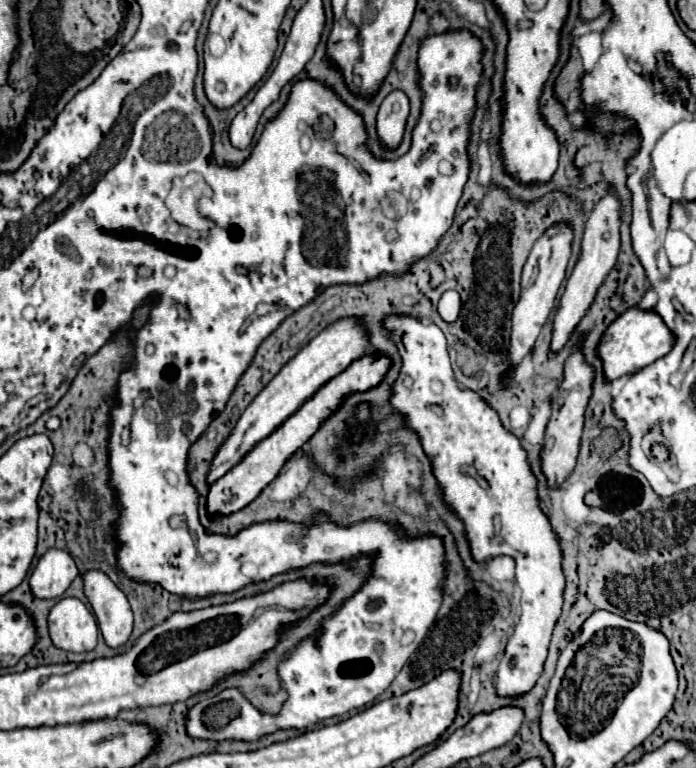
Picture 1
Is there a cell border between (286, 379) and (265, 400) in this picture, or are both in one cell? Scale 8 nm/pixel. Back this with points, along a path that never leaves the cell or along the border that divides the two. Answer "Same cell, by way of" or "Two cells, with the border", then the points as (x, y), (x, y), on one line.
Same cell, by way of (264, 399)

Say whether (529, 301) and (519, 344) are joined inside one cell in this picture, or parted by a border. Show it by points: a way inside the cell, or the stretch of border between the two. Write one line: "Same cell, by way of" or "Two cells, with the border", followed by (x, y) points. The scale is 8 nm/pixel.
Same cell, by way of (517, 344)

